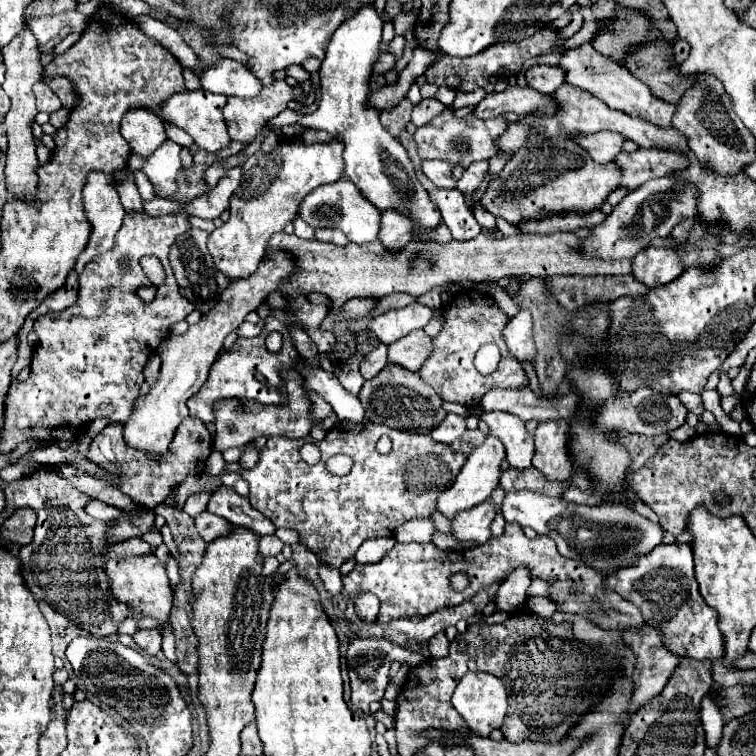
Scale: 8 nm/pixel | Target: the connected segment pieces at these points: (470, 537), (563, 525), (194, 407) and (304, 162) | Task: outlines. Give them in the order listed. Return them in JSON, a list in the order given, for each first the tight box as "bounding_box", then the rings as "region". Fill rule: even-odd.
[{"bounding_box":[451,500,495,542],"region":[[[485,500],[469,510],[459,512],[451,520],[451,536],[459,542],[485,542],[491,538],[491,522],[495,518],[495,506],[491,500]]]},{"bounding_box":[503,490,663,572],"region":[[[519,490],[507,492],[503,502],[503,516],[507,522],[533,528],[537,534],[549,536],[561,556],[581,560],[587,568],[597,572],[615,572],[631,566],[639,556],[663,542],[663,528],[621,502],[601,502],[599,506],[583,506],[567,502],[565,498],[551,498],[539,492]]]},{"bounding_box":[189,316,297,422],"region":[[[271,316],[271,320],[267,322],[265,330],[261,336],[257,338],[239,338],[229,350],[221,350],[221,354],[217,356],[217,360],[213,362],[213,368],[209,370],[209,380],[205,382],[205,388],[201,388],[201,392],[193,394],[189,398],[189,416],[199,418],[203,422],[213,422],[213,402],[223,400],[223,398],[249,398],[249,400],[257,400],[261,404],[285,404],[287,394],[283,394],[283,386],[285,382],[279,378],[279,370],[291,370],[293,368],[293,360],[297,358],[297,350],[289,338],[289,332],[285,328],[283,322],[279,322],[277,318]],[[269,332],[281,332],[283,336],[283,346],[279,352],[269,352],[265,346],[265,338]],[[257,374],[263,374],[267,378],[267,386],[263,386],[257,380]]]},{"bounding_box":[207,138,343,280],"region":[[[333,138],[323,144],[281,142],[273,152],[255,152],[243,164],[243,182],[231,198],[231,218],[209,234],[207,248],[213,264],[229,280],[239,280],[253,274],[265,254],[271,234],[281,232],[297,218],[299,204],[317,186],[331,184],[343,178],[343,144]]]}]

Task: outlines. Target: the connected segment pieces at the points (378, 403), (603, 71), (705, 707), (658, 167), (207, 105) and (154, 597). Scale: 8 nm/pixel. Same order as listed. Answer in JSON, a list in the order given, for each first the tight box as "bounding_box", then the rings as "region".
[{"bounding_box":[359,364,447,434],"region":[[[387,364],[373,380],[367,380],[359,392],[359,400],[365,404],[367,420],[387,424],[403,432],[429,434],[447,416],[441,408],[441,398],[437,392],[427,386],[417,372],[409,372],[397,364]]]},{"bounding_box":[559,44,675,128],"region":[[[581,44],[581,46],[573,48],[573,50],[567,50],[561,56],[559,66],[565,70],[567,82],[571,82],[571,86],[591,92],[593,96],[601,98],[609,108],[627,112],[627,114],[631,114],[635,118],[653,122],[657,126],[665,126],[665,128],[671,126],[671,118],[673,118],[675,106],[655,98],[649,92],[649,88],[641,80],[637,80],[625,66],[617,64],[615,60],[609,60],[609,56],[599,54],[591,44]]]},{"bounding_box":[701,694,723,748],"region":[[[707,694],[701,702],[701,722],[707,734],[707,746],[715,748],[721,740],[721,730],[723,730],[723,714],[715,704],[715,698]]]},{"bounding_box":[613,148,687,192],"region":[[[655,148],[619,152],[613,162],[619,164],[617,168],[621,168],[621,184],[617,184],[617,188],[625,188],[629,192],[651,178],[661,178],[673,170],[681,170],[687,166],[687,158],[683,154]]]},{"bounding_box":[161,90,231,152],"region":[[[195,90],[195,92],[179,92],[173,94],[169,100],[165,100],[165,104],[161,104],[161,120],[177,124],[179,128],[183,128],[199,148],[207,150],[207,152],[217,152],[221,148],[227,148],[231,138],[227,134],[227,124],[223,120],[223,106],[225,106],[227,98],[223,94],[211,94],[205,90]]]},{"bounding_box":[105,554,173,630],"region":[[[155,554],[133,556],[133,558],[115,558],[115,560],[105,558],[105,574],[109,576],[109,588],[113,592],[113,598],[117,598],[117,602],[127,604],[133,618],[151,616],[159,622],[157,630],[163,630],[163,626],[169,622],[173,590],[171,590],[169,578],[165,574],[165,566],[159,558],[155,558]]]}]

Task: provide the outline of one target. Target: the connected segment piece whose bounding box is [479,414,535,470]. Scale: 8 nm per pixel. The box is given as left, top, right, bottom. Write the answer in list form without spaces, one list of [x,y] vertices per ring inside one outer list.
[[[487,414],[479,416],[489,428],[491,434],[501,438],[507,450],[507,462],[515,470],[527,470],[531,468],[531,458],[535,452],[533,436],[527,434],[525,424],[521,418],[513,414]]]

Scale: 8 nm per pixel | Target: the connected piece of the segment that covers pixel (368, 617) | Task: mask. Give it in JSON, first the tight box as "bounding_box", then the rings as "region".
{"bounding_box":[353,592,379,622],"region":[[[361,592],[353,598],[353,604],[355,604],[357,616],[363,616],[365,622],[377,622],[377,612],[379,612],[377,596],[373,596],[369,592]]]}

